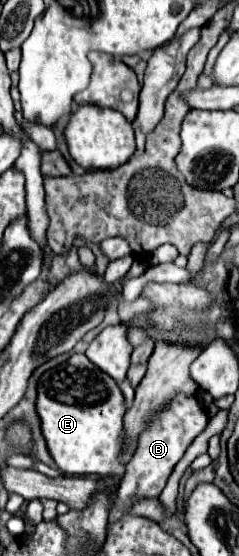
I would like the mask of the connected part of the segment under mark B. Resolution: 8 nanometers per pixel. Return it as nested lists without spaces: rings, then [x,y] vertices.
[[[178,396],[170,402],[170,408],[166,408],[156,420],[150,424],[146,432],[138,438],[138,448],[132,456],[132,460],[126,464],[126,474],[122,476],[122,484],[116,494],[116,506],[110,512],[110,524],[118,522],[128,514],[128,510],[134,506],[134,502],[142,498],[158,498],[160,492],[166,486],[168,476],[172,474],[172,468],[176,462],[184,456],[186,448],[192,444],[192,440],[206,428],[208,416],[206,410],[198,404],[196,398]]]

